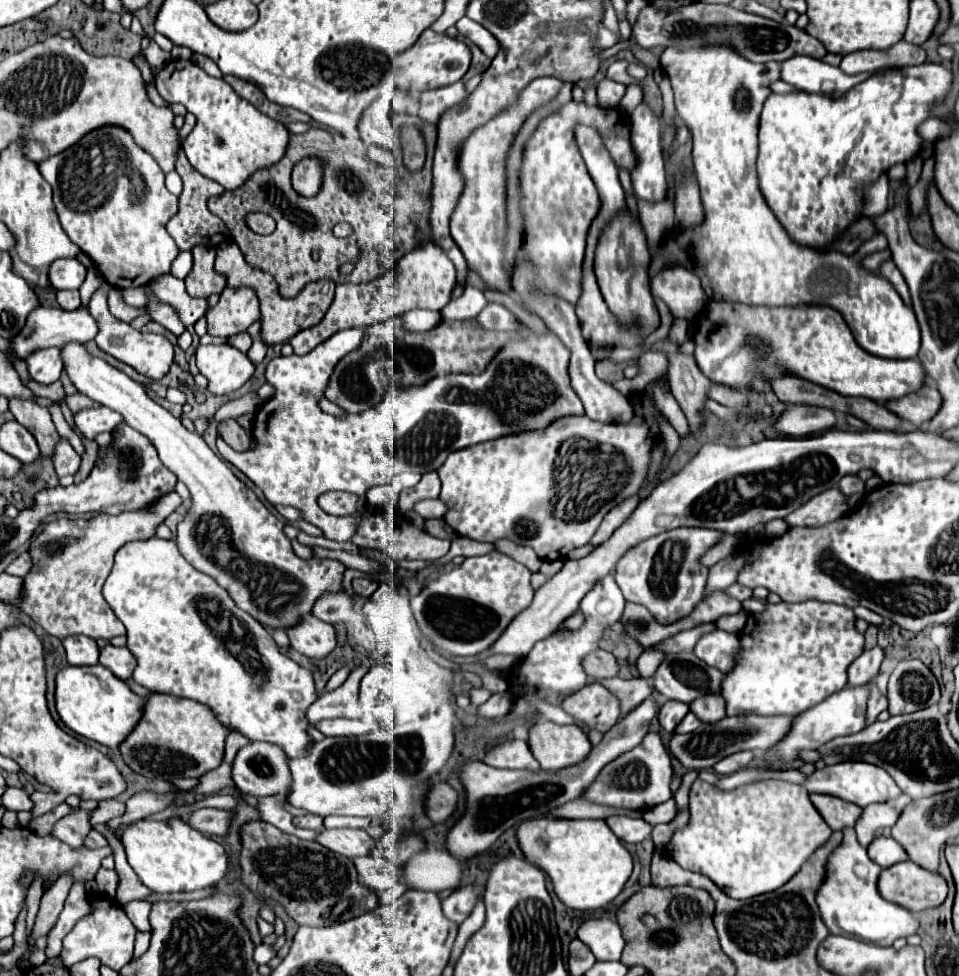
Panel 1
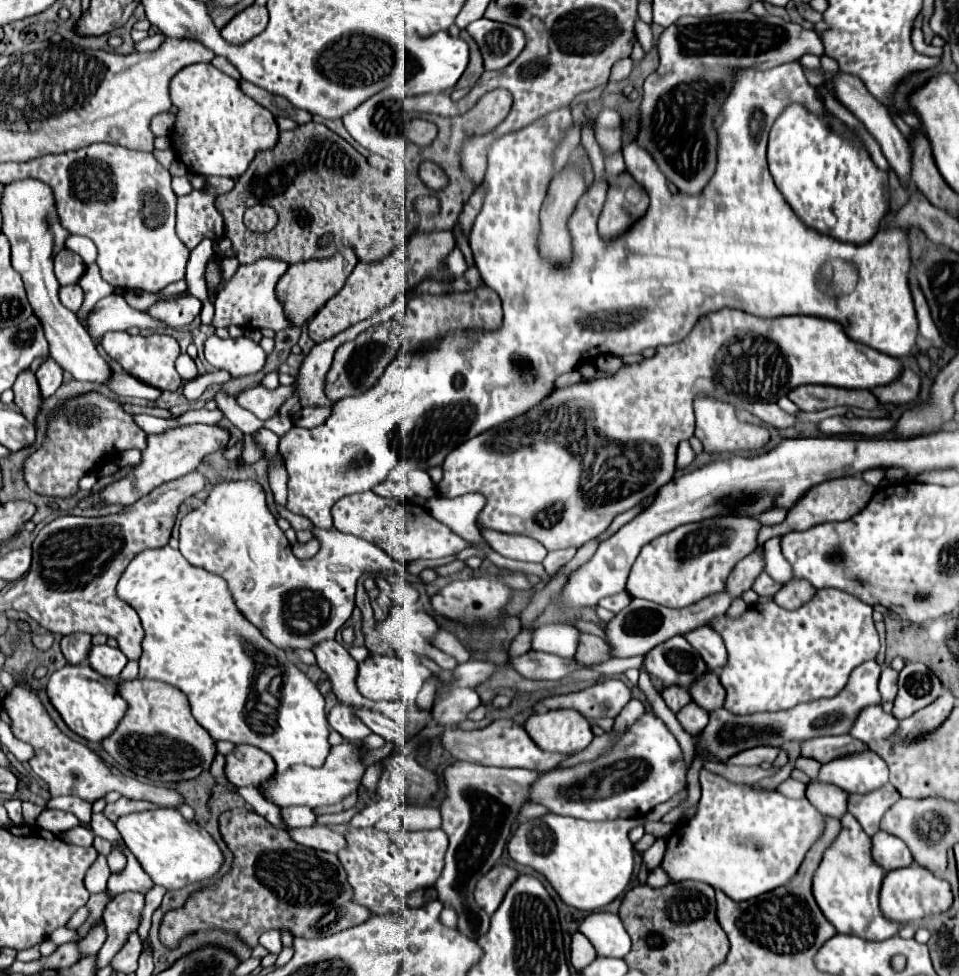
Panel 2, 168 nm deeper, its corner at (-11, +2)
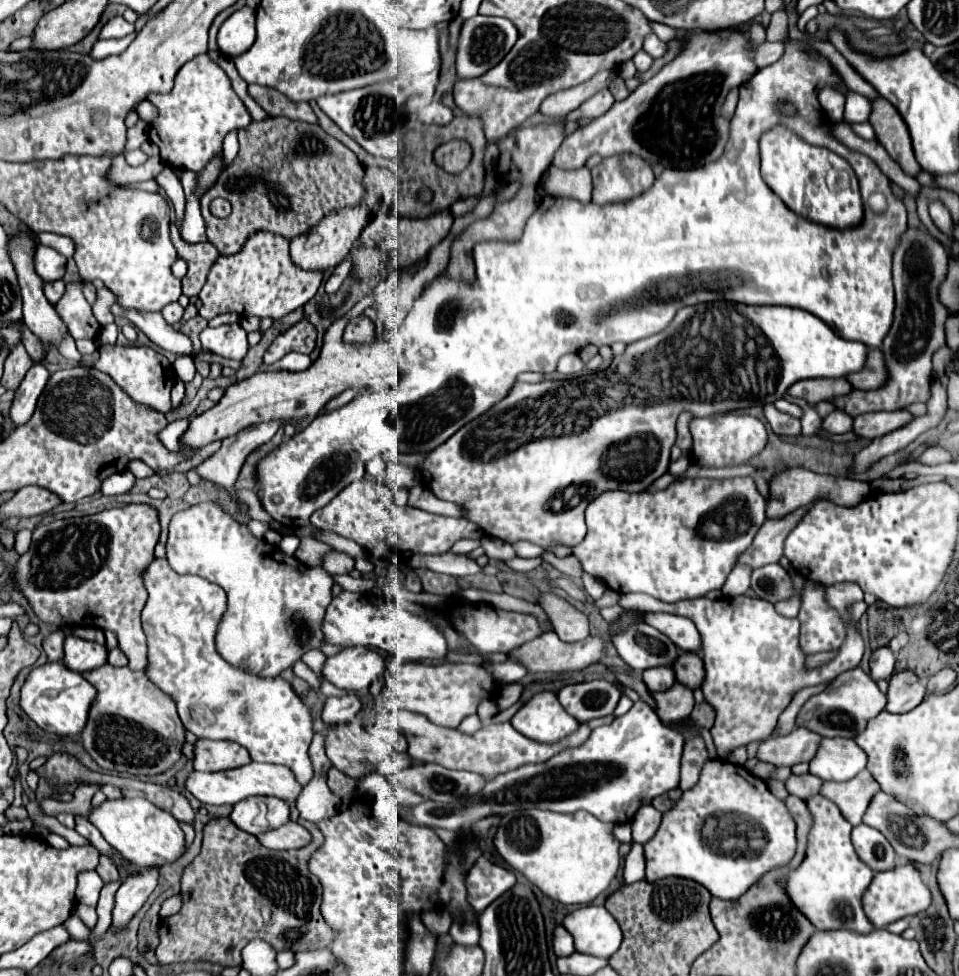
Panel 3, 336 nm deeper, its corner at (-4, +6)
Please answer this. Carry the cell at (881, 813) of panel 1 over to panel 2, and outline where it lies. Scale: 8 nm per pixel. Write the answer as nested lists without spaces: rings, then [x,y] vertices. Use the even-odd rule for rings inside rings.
[[[885,785],[867,795],[849,795],[849,813],[861,823],[865,833],[873,837],[881,829],[879,825],[887,809],[891,809],[891,805],[899,799],[901,795],[893,789],[893,785]]]

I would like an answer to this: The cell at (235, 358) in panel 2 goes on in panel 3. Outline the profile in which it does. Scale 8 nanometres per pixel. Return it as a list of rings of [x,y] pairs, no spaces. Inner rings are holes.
[[[228,323],[220,327],[206,327],[200,333],[200,341],[204,351],[222,355],[226,359],[244,359],[248,353],[248,341],[246,341],[246,331],[240,327],[240,323]]]

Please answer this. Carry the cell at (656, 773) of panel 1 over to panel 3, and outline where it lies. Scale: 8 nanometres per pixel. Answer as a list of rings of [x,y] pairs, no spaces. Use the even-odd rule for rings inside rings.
[[[636,701],[626,715],[592,729],[584,745],[566,749],[540,765],[524,765],[502,773],[494,781],[486,783],[476,797],[448,805],[424,801],[410,807],[410,811],[400,813],[414,825],[442,827],[448,831],[458,831],[482,817],[504,815],[530,807],[560,813],[584,809],[606,823],[628,823],[642,805],[648,805],[654,797],[678,787],[682,747],[684,737],[662,725],[648,703]]]

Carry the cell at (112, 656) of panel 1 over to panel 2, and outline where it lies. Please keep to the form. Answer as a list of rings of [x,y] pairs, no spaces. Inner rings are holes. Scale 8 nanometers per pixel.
[[[95,645],[89,653],[89,665],[105,677],[119,679],[119,673],[127,665],[127,657],[121,649],[113,649],[109,645]]]

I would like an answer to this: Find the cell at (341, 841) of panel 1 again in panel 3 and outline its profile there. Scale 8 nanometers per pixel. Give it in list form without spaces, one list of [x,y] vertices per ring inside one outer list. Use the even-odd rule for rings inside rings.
[[[286,823],[278,829],[270,829],[268,833],[260,833],[258,841],[266,849],[284,851],[284,849],[300,849],[310,843],[310,833],[298,823]]]

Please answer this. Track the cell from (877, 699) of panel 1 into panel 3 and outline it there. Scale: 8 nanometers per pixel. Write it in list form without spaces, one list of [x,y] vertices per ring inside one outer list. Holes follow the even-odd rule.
[[[878,647],[870,655],[870,675],[872,679],[890,679],[894,671],[896,657],[890,647]]]

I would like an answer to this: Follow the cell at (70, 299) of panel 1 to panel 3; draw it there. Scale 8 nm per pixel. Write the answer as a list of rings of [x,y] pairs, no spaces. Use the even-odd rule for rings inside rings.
[[[62,281],[44,283],[44,295],[46,295],[46,299],[54,305],[54,303],[64,295],[64,283],[62,283]]]

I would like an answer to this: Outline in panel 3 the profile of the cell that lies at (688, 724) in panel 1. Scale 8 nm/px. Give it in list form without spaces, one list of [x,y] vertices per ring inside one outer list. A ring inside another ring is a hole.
[[[678,681],[666,689],[666,691],[650,691],[654,703],[656,703],[656,715],[660,717],[660,721],[670,723],[670,721],[682,721],[686,719],[692,709],[694,709],[694,697],[692,697],[692,689],[688,689],[686,685],[680,685]]]

